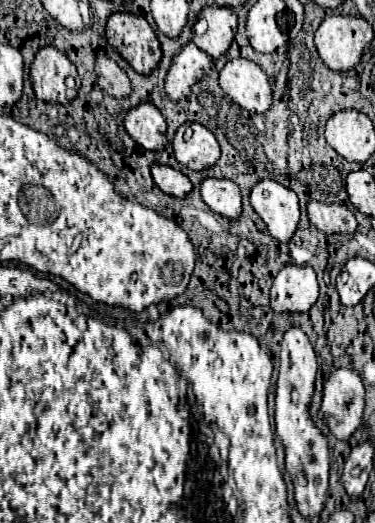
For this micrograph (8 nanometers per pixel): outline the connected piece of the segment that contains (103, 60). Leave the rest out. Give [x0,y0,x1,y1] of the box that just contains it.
[95,57,131,99]

